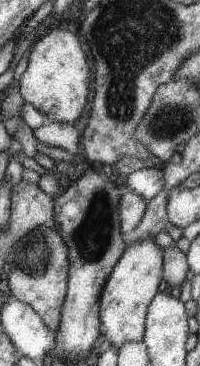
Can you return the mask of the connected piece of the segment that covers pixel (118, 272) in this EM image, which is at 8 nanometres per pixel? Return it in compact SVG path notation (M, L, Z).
M148 238L127 247L117 266L112 270L101 295L102 333L110 345L120 349L128 342L141 342L145 339L147 315L152 301L155 300L160 283L164 281L163 258L165 249L156 245L153 238Z

